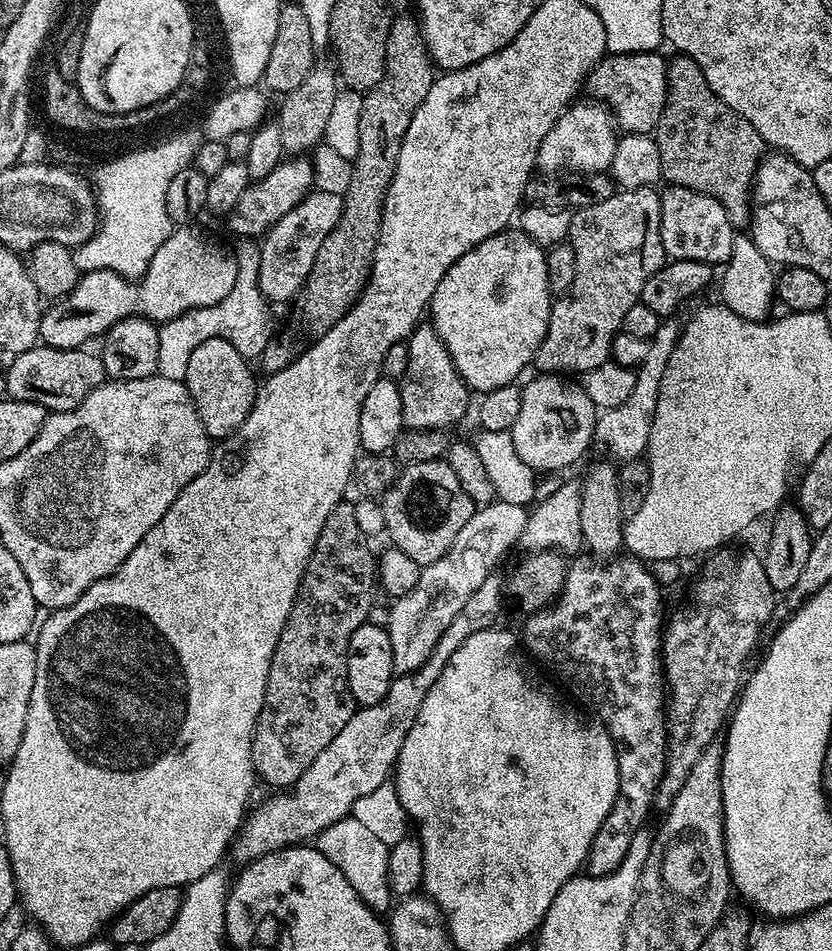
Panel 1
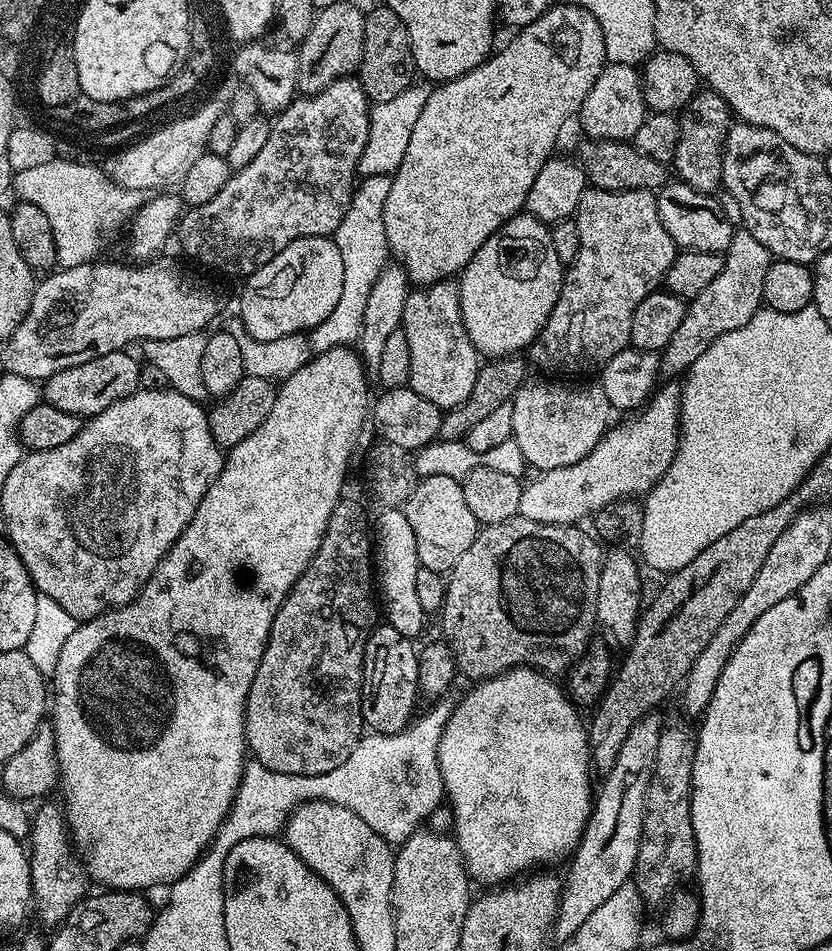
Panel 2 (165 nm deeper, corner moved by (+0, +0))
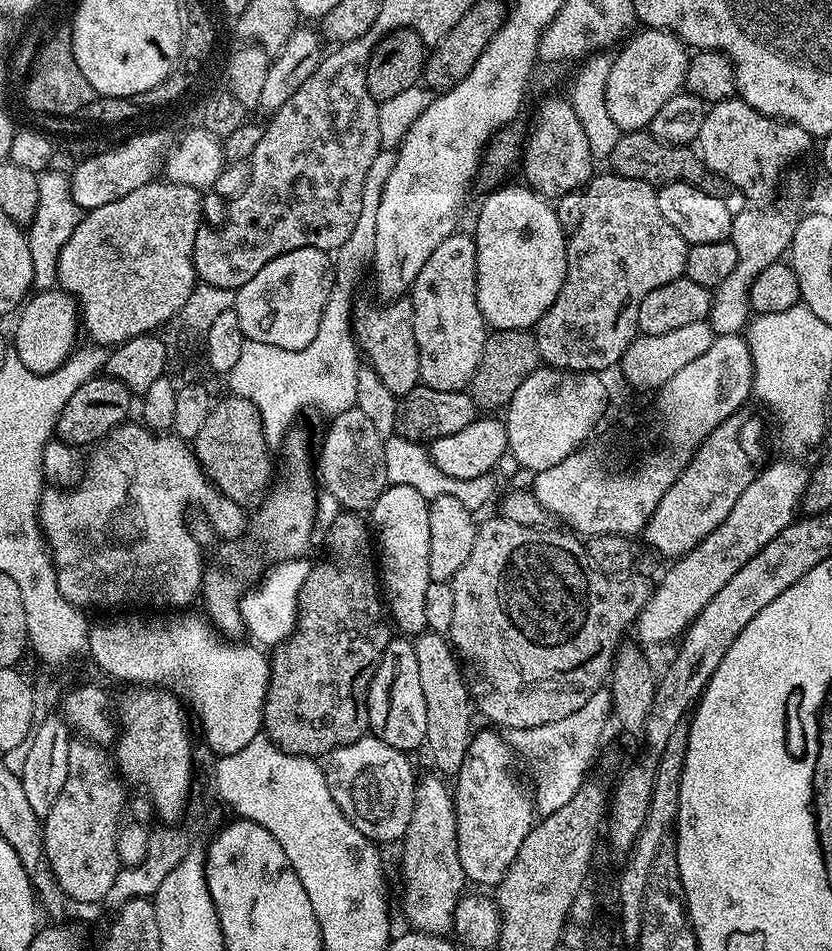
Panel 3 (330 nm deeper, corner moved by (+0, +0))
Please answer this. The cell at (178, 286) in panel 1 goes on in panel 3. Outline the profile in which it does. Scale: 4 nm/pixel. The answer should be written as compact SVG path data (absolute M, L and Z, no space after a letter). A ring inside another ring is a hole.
M43 289L37 291L25 301L19 316L14 330L14 340L12 336L13 351L28 370L38 374L52 373L68 360L77 345L76 336L80 334L79 304L63 289Z

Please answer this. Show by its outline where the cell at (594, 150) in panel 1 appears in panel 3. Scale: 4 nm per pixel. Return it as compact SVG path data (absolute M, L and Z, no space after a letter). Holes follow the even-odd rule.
M657 28L637 31L620 50L620 53L612 56L610 74L606 78L606 110L610 110L610 118L614 118L621 133L638 132L647 129L654 114L658 114L665 102L670 102L670 98L674 98L674 94L684 88L690 52L680 37L675 36L673 32L663 32Z

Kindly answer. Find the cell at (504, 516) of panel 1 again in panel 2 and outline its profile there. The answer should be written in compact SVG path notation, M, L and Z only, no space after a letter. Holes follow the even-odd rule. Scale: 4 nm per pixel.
M668 382L664 389L661 387L659 391L655 393L637 411L635 414L629 415L627 418L624 418L624 421L621 422L620 425L615 428L615 426L609 427L607 431L604 433L604 436L601 438L597 445L594 446L591 453L588 456L582 458L578 462L574 462L573 465L566 465L565 468L560 469L550 469L548 471L541 471L539 473L540 480L532 480L527 481L524 484L524 489L522 490L522 502L520 503L519 515L525 516L526 518L530 518L534 522L542 522L543 524L566 524L569 526L579 525L580 520L584 520L587 518L595 517L595 514L598 510L602 510L606 506L610 506L610 502L614 502L615 500L623 500L625 498L644 498L647 497L648 493L651 492L652 487L660 481L661 478L666 474L666 470L670 465L674 462L674 458L676 457L676 451L678 450L678 446L680 445L680 389L681 385L676 382Z

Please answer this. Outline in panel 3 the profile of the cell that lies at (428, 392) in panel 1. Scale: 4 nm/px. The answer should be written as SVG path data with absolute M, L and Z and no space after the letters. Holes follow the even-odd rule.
M463 230L449 234L426 266L418 270L410 289L414 306L414 342L418 342L420 384L425 388L462 392L469 387L478 370L490 325L478 310L476 285L476 242Z

